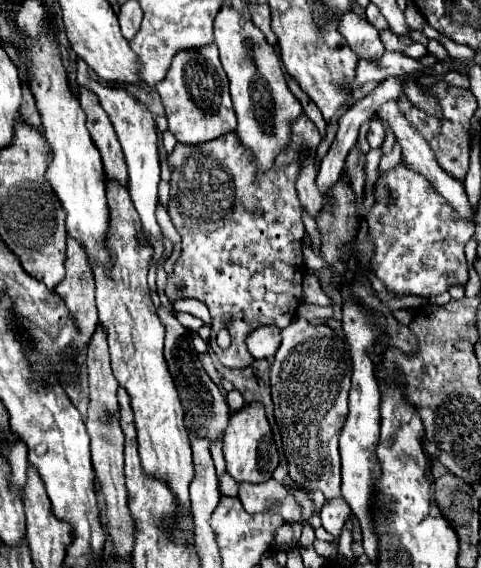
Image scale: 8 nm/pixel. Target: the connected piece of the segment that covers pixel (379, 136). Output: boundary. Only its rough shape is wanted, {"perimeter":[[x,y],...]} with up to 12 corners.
{"perimeter":[[378,119],[370,121],[368,143],[378,149],[386,137],[384,125]]}

